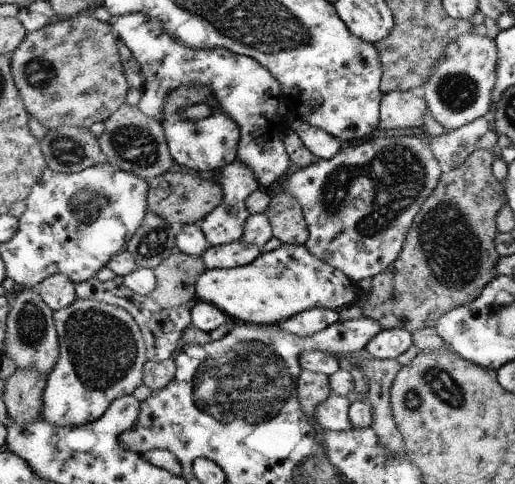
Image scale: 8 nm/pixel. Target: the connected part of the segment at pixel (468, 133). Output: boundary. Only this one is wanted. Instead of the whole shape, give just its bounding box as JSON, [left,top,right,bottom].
[428,117,492,172]

